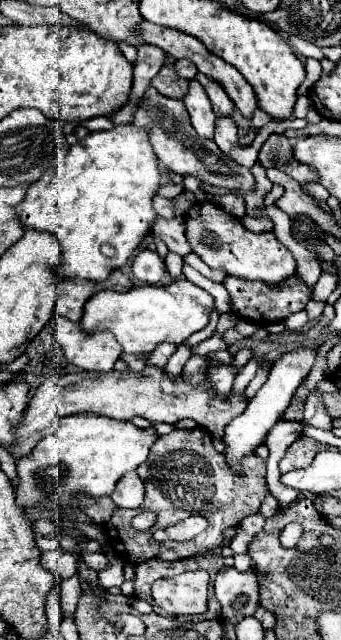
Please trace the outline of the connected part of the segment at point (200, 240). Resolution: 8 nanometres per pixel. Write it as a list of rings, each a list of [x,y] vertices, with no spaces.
[[[196,202],[186,212],[186,238],[192,250],[214,270],[222,270],[228,276],[244,280],[260,280],[268,286],[278,286],[296,274],[294,256],[276,240],[274,232],[254,234],[242,226],[242,222],[218,208],[212,202]]]

